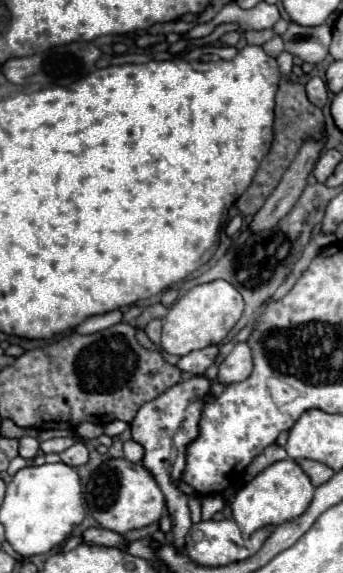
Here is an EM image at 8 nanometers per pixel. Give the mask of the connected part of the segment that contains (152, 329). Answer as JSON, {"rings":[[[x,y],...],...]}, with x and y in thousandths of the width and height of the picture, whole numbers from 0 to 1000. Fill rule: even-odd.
{"rings":[[[464,555],[440,558],[440,562],[429,565],[429,572],[423,572],[423,583],[429,583],[452,600],[464,600],[464,597],[469,597],[469,558],[464,558]]]}

